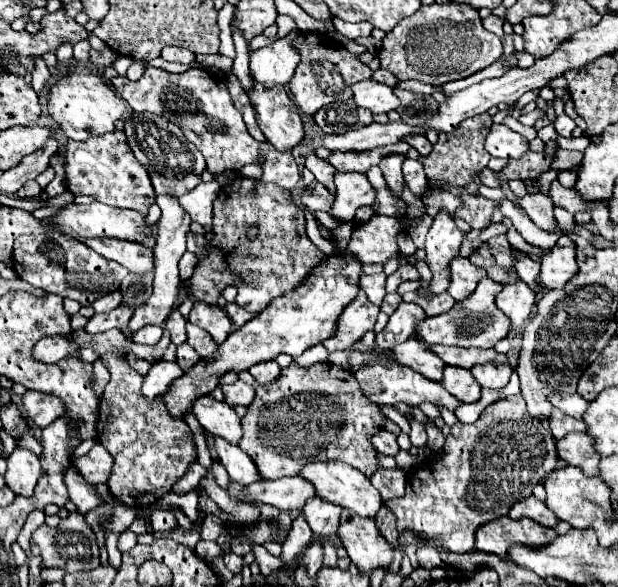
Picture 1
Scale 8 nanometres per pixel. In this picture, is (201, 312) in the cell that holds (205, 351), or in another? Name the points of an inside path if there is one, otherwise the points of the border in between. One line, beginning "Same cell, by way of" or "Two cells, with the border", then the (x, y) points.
Two cells, with the border (187, 322), (193, 323), (195, 326), (201, 327), (202, 329), (204, 329), (204, 331), (208, 331), (208, 333), (210, 333), (210, 335), (219, 344)

